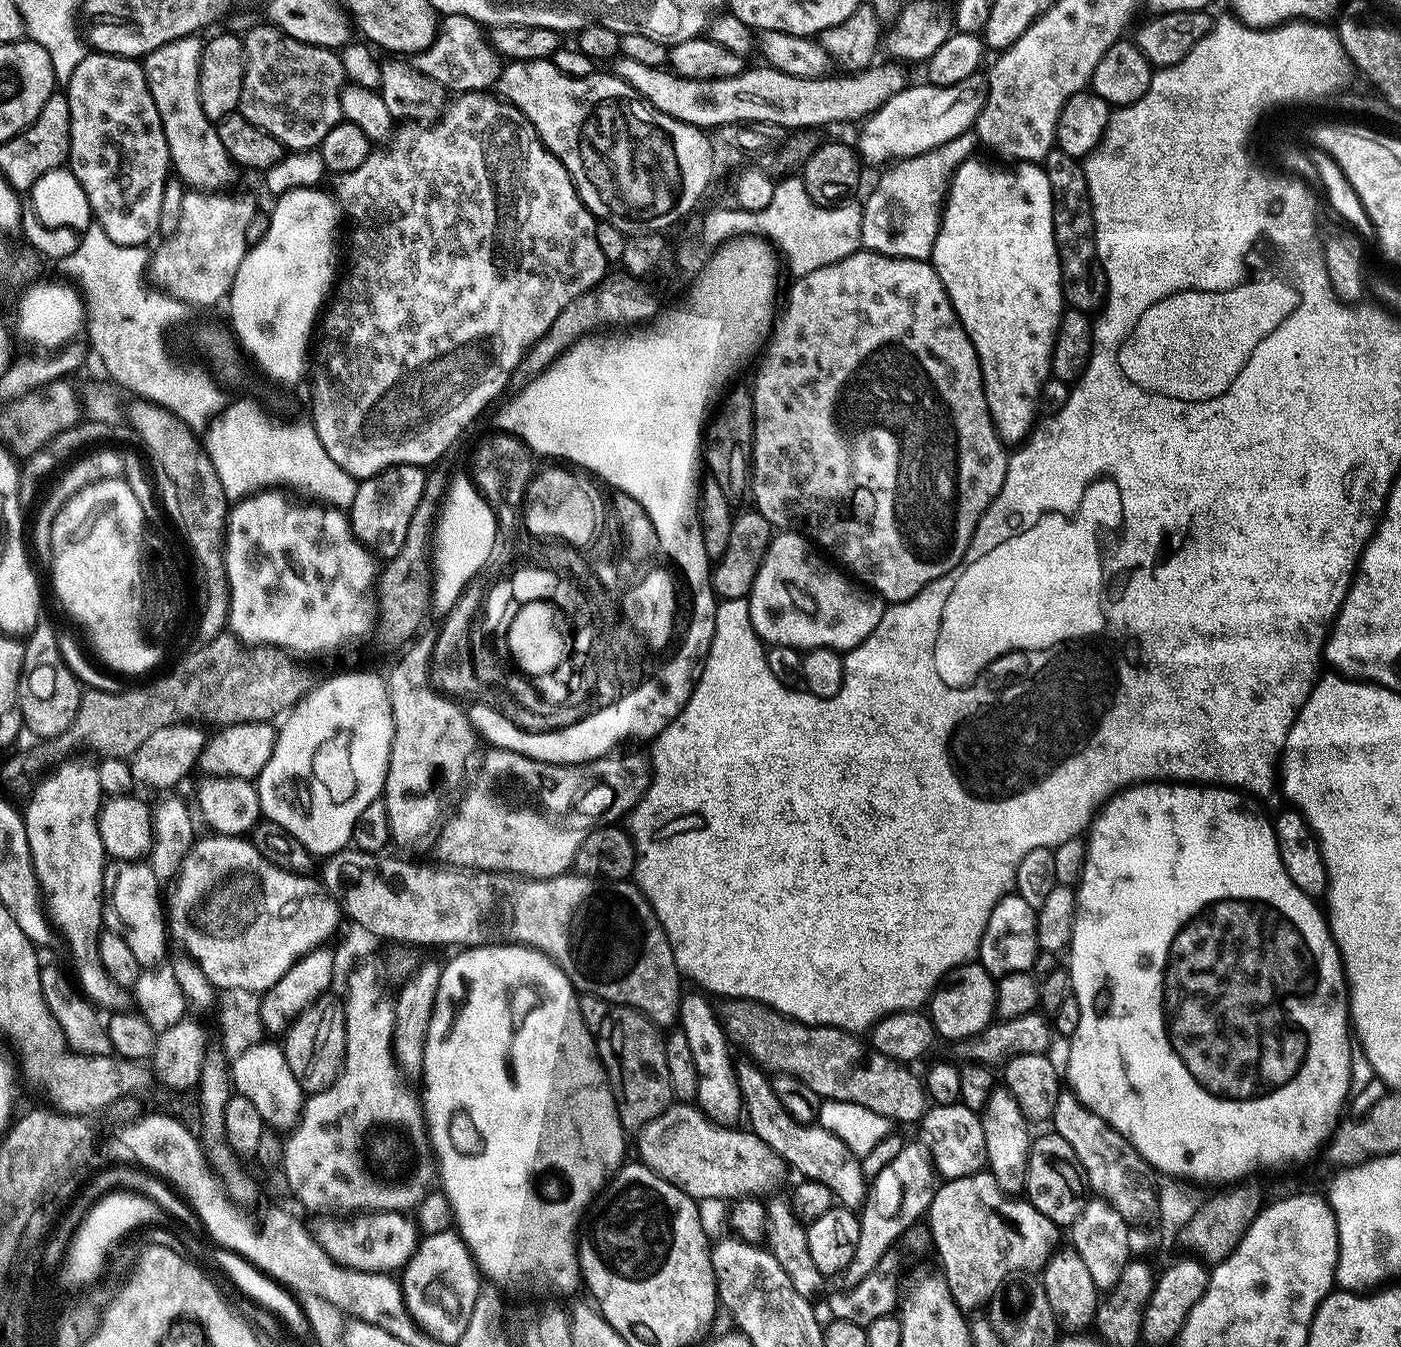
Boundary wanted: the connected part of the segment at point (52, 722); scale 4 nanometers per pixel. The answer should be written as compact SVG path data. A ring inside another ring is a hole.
M37 623L23 641L24 661L20 671L20 713L25 729L40 736L41 741L51 742L74 722L78 714L82 687L74 673L68 669L64 656L60 653L60 640L50 625Z

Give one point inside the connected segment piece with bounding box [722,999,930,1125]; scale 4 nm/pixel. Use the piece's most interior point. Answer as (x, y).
(836, 1065)

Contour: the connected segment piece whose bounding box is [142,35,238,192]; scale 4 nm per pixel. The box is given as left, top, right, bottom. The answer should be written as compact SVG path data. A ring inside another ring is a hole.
M199 35L184 36L166 46L158 46L149 56L143 57L146 82L162 118L166 146L172 159L171 171L192 190L214 192L228 190L236 180L237 165L233 164L222 138L218 138L216 124L206 118L200 97L200 59L204 44Z

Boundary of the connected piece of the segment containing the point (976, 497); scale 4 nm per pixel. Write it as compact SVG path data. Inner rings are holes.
M861 250L842 258L842 262L822 266L822 270L810 270L810 274L795 277L791 282L788 301L785 304L783 301L772 334L759 357L756 381L750 384L754 410L750 500L756 503L753 504L755 511L760 512L773 529L803 532L881 600L901 604L962 562L974 538L976 523L986 514L1006 478L1010 452L996 432L988 409L980 359L928 260L903 260Z

